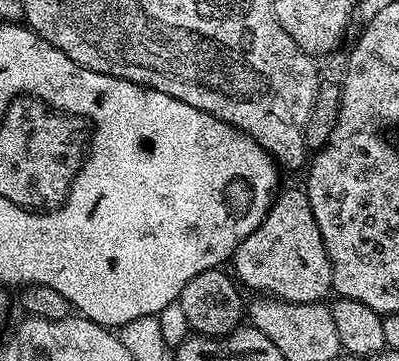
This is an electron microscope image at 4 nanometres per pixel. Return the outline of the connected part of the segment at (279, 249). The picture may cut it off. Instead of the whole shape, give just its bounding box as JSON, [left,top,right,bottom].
[233,187,332,304]

